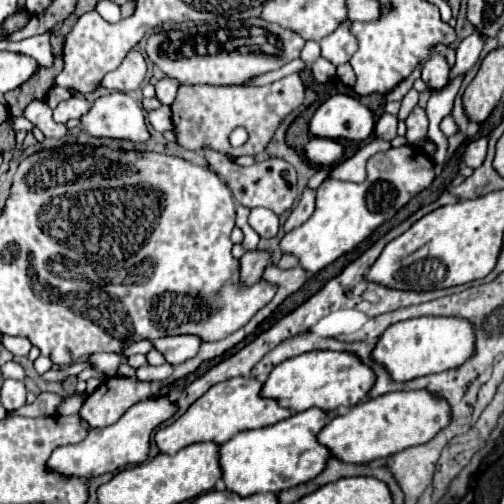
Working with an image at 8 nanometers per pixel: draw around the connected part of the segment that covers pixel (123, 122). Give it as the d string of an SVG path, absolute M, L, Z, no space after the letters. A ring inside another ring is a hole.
M111 92L107 96L97 98L93 108L81 118L81 128L95 138L115 138L115 140L131 140L131 142L149 140L149 130L141 106L125 92Z

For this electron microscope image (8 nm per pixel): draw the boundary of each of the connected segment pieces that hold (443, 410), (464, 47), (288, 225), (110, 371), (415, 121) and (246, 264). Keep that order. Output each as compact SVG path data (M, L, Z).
M399 390L369 398L347 414L333 418L319 432L319 442L331 450L331 456L353 464L367 464L377 458L393 456L405 448L429 442L451 422L451 406L441 394L429 390Z
M473 32L471 36L467 36L457 48L457 62L451 68L451 78L457 74L467 74L477 62L483 46L485 46L485 36L481 32Z
M305 188L305 190L303 190L299 204L293 208L293 212L289 214L289 218L287 218L287 222L285 222L285 232L293 230L293 228L301 226L305 220L309 220L309 216L311 216L313 210L315 210L315 194L317 194L317 192L315 192L313 188Z
M93 354L93 356L89 356L89 362L93 364L95 370L103 372L109 378L109 376L117 374L117 366L123 364L125 358L119 354Z
M415 106L405 122L407 122L405 138L409 144L417 144L423 136L427 136L427 116L425 116L423 108Z
M253 250L241 258L241 282L253 284L263 276L263 270L269 266L271 254L267 250Z

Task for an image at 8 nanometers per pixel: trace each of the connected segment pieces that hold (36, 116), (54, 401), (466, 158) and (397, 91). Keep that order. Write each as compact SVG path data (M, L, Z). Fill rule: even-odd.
M33 100L33 104L29 104L25 108L23 114L27 120L31 120L47 138L63 138L67 134L67 128L63 124L57 124L51 116L51 108L45 102Z
M41 392L37 396L37 400L33 404L25 404L25 406L10 414L21 416L55 416L59 406L63 404L63 396L53 394L53 392Z
M479 138L475 142L469 142L465 146L465 154L463 154L463 162L471 168L479 168L483 164L487 156L487 138Z
M423 63L420 64L408 78L399 83L393 90L388 92L385 95L386 101L401 101L409 90L413 88L415 80L421 77L422 66Z

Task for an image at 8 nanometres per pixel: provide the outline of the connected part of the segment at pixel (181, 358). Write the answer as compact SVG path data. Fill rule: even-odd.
M167 336L167 338L157 338L151 344L165 356L169 364L181 364L197 354L201 340L197 340L197 336Z

